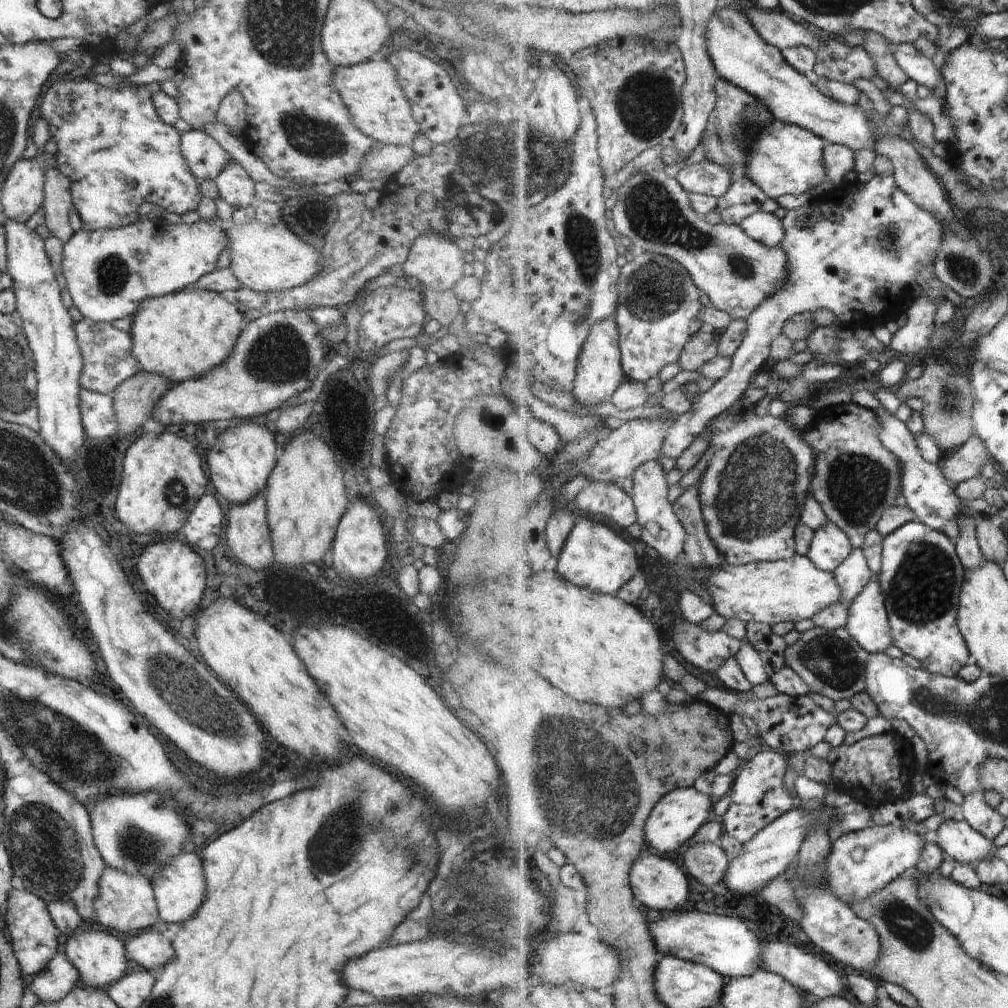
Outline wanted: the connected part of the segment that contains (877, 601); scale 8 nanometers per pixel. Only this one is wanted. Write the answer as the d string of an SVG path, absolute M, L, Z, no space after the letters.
M876 574L849 606L848 630L871 653L884 653L893 645L893 630L880 574Z

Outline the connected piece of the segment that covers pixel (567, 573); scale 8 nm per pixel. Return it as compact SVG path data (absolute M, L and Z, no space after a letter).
M587 515L579 519L562 556L558 558L556 570L582 588L618 595L632 578L636 578L636 574L642 572L644 558L638 556L632 542L622 538L605 521L595 522Z

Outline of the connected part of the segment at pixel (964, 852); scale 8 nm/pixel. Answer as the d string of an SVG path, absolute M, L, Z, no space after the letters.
M966 819L946 820L939 827L938 836L939 845L957 864L972 862L978 866L1000 850L996 842L978 832Z

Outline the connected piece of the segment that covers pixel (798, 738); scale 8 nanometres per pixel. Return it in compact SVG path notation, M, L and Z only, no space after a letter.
M717 685L713 688L708 687L708 690L698 700L710 703L713 707L721 708L728 714L738 712L738 715L749 715L758 724L766 747L772 748L778 753L786 753L788 756L812 751L812 748L826 740L826 734L830 732L830 728L839 722L839 716L836 716L834 712L830 714L828 710L822 710L812 700L811 694L799 697L779 693L777 696L759 698L755 695L749 697L722 685Z

